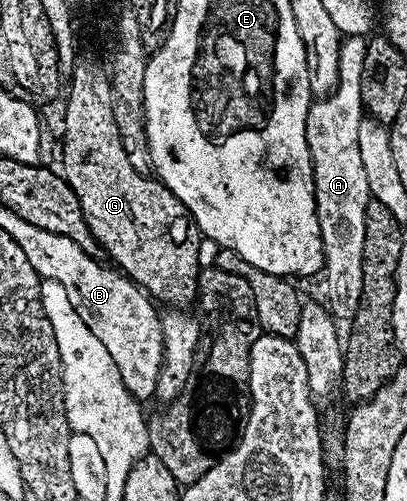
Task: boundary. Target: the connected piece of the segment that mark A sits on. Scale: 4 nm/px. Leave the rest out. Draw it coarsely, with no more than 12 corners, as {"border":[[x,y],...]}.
{"border":[[366,39],[339,52],[337,87],[307,112],[327,309],[363,296],[371,197],[359,122]]}

